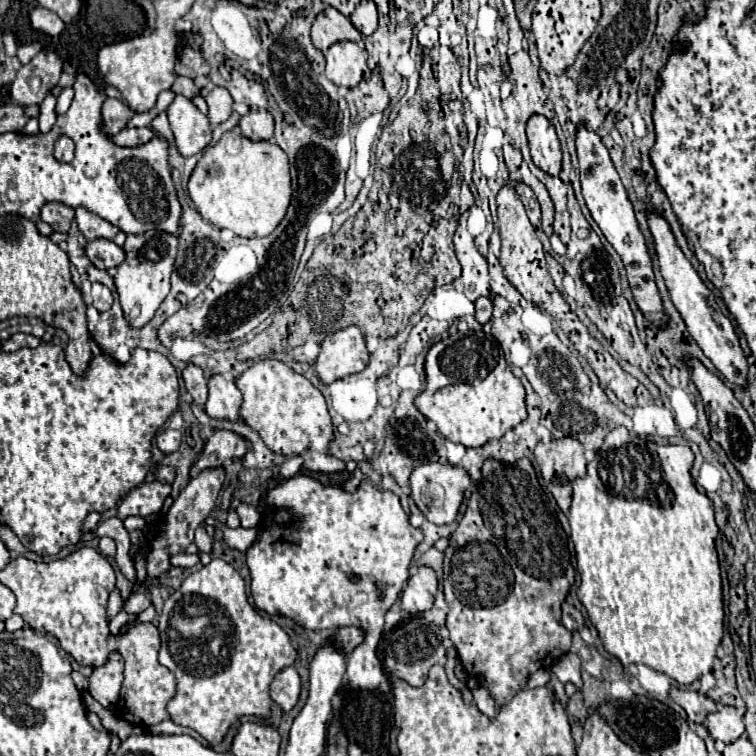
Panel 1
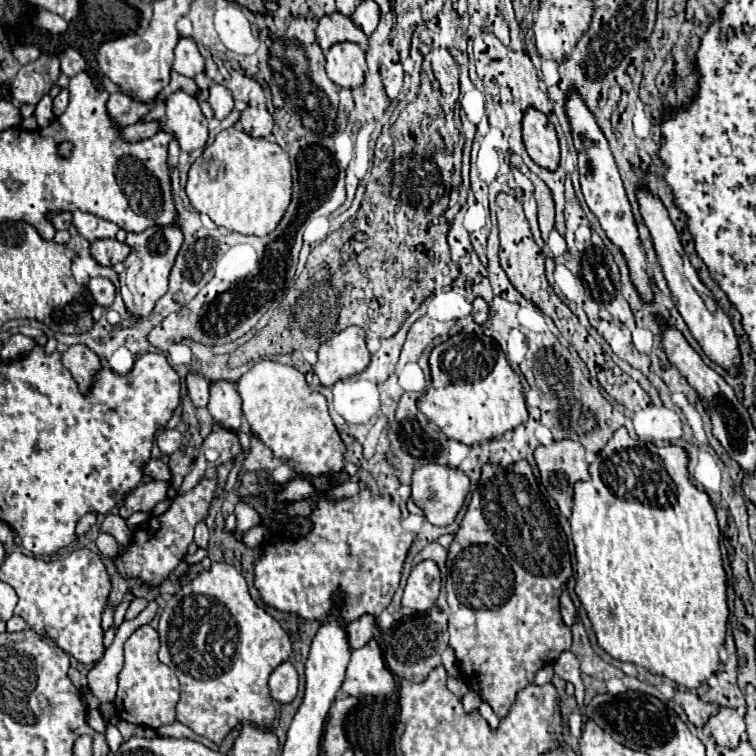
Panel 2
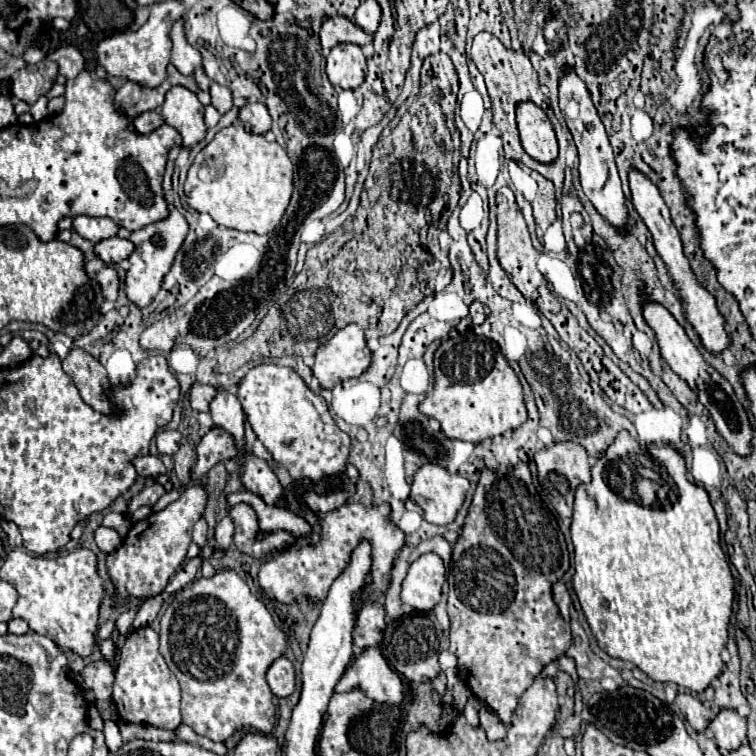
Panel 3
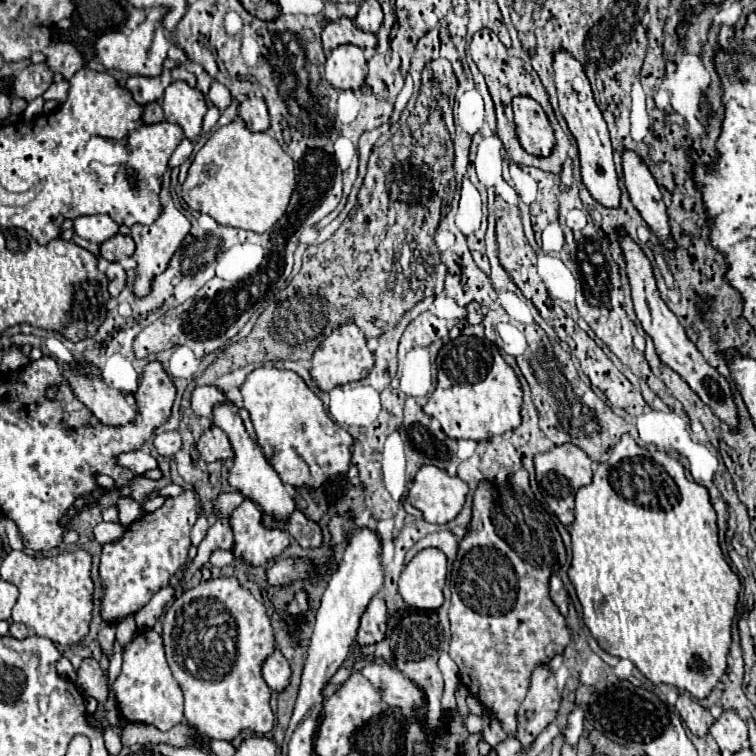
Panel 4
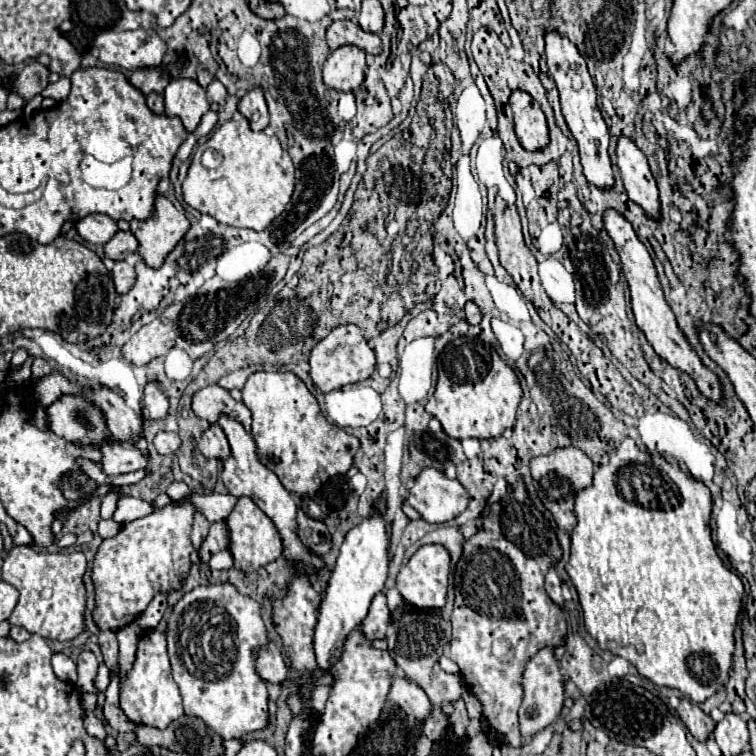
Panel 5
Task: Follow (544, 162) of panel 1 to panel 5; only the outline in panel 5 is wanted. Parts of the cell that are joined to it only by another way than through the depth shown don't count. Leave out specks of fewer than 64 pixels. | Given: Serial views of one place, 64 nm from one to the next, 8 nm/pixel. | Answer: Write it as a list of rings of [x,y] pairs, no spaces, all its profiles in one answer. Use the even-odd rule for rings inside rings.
[[[514,90],[510,96],[510,106],[514,112],[516,136],[518,136],[518,142],[522,144],[522,148],[528,152],[546,148],[550,134],[548,134],[546,116],[544,116],[540,104],[536,104],[536,100],[532,100],[532,96],[528,92]]]

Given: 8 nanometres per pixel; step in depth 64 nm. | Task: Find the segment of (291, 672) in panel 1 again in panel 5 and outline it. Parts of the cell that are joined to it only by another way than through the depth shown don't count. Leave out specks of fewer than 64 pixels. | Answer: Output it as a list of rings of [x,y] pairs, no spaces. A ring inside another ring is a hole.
[[[268,642],[256,652],[256,670],[270,684],[282,684],[288,678],[288,668],[274,642]]]

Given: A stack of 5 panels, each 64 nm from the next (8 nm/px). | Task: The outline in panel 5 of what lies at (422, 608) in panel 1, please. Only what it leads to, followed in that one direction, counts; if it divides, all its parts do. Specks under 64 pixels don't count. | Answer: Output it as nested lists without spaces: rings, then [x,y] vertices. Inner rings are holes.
[[[426,544],[422,546],[406,566],[402,566],[396,588],[402,598],[420,608],[442,608],[446,604],[446,586],[448,586],[448,552],[440,544]]]

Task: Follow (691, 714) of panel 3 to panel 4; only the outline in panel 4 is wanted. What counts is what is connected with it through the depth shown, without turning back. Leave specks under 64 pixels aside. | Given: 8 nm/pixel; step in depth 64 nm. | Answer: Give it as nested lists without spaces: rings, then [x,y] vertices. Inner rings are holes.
[[[680,694],[678,702],[676,702],[676,710],[680,712],[682,720],[692,730],[692,734],[696,734],[696,736],[706,736],[708,734],[708,728],[714,722],[714,718],[712,718],[708,708],[700,706],[692,696]]]

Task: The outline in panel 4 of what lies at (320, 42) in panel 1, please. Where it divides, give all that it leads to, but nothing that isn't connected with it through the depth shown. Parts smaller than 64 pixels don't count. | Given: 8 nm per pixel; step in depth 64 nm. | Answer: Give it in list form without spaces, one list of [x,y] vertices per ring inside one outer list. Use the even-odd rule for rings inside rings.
[[[338,18],[334,22],[328,22],[322,30],[322,46],[324,50],[332,50],[336,46],[342,44],[354,44],[360,48],[366,46],[376,46],[376,36],[374,34],[366,34],[364,30],[360,30],[350,18]]]

